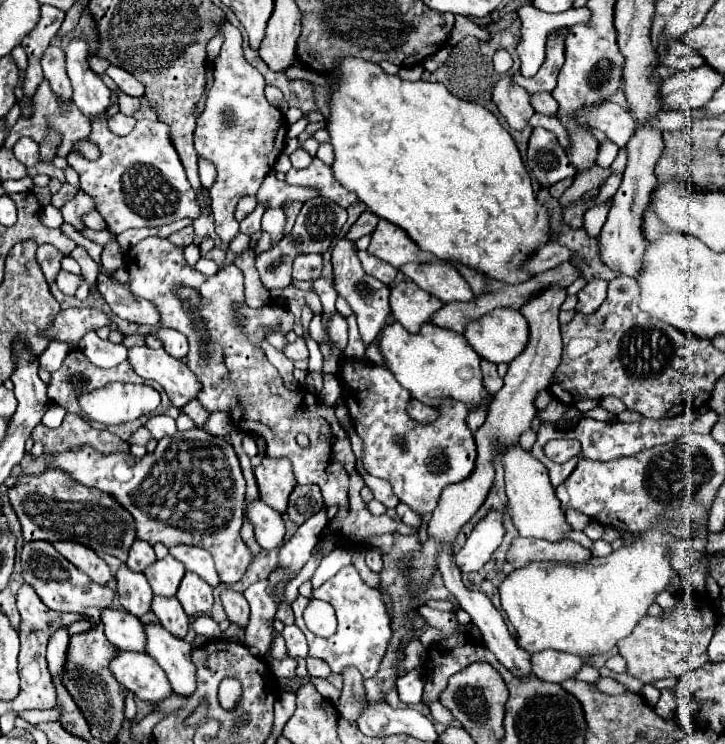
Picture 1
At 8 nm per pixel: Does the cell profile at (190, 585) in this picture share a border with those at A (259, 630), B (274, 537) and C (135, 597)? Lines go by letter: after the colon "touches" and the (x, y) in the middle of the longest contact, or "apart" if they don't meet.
A: apart
B: apart
C: apart

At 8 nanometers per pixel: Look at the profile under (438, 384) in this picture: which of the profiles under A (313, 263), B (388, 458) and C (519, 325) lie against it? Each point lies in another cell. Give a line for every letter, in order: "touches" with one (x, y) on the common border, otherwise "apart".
A: apart
B: touches (398, 381)
C: touches (472, 347)

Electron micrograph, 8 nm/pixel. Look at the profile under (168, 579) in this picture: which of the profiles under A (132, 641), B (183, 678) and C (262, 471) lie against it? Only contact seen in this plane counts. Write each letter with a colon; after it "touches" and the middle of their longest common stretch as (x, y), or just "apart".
A: apart
B: apart
C: apart

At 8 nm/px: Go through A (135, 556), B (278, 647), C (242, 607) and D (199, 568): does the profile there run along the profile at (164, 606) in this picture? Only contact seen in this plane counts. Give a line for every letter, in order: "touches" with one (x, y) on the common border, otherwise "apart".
A: apart
B: apart
C: apart
D: apart

